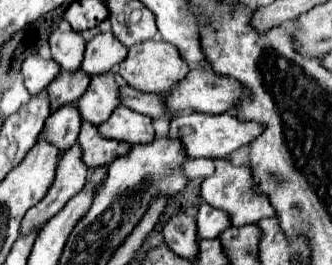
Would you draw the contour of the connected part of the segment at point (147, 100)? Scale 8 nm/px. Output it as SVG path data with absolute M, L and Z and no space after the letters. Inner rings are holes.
M117 77L117 83L119 83L119 103L121 105L127 105L129 109L137 111L137 113L143 113L143 115L149 115L149 117L161 117L167 113L167 109L163 109L163 95L155 95L155 93L139 93L131 87L127 87L123 81L119 81Z

